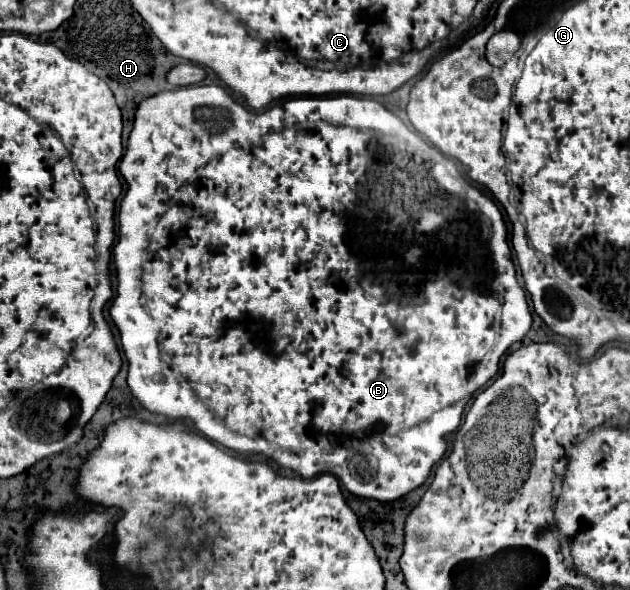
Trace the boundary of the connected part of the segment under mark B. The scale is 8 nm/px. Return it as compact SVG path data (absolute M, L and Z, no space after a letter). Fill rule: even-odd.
M217 84L178 87L145 98L137 108L127 150L119 162L127 192L119 210L119 242L113 248L117 296L109 310L129 360L127 384L133 396L143 406L145 398L149 398L149 406L145 408L151 412L173 420L191 420L201 434L235 452L263 454L303 478L329 472L355 496L393 502L421 486L427 480L431 466L443 458L447 436L457 430L465 404L497 374L499 360L509 346L519 342L531 328L531 312L525 300L525 290L515 276L511 248L507 244L507 228L499 208L459 174L455 162L437 160L445 156L433 149L435 147L431 148L418 133L411 132L381 102L371 98L291 98L261 112L245 108L227 88ZM341 122L357 122L357 128L341 126ZM401 170L413 170L413 196L405 196L397 190ZM175 206L177 214L169 210ZM167 212L169 220L159 224L159 218ZM277 448L297 454L277 454Z

